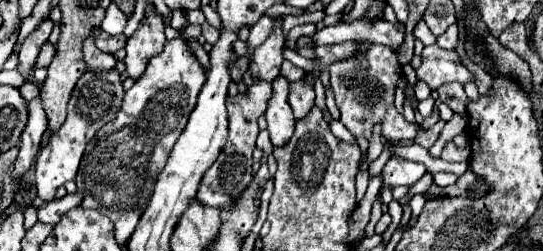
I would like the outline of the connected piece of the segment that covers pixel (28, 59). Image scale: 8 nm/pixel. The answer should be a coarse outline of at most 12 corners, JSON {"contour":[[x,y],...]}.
{"contour":[[45,19],[19,49],[19,73],[33,75],[53,23]]}

